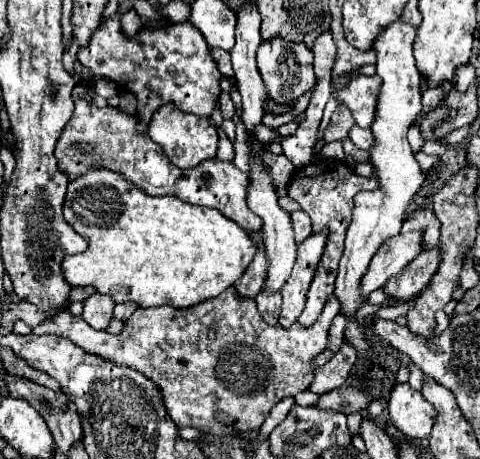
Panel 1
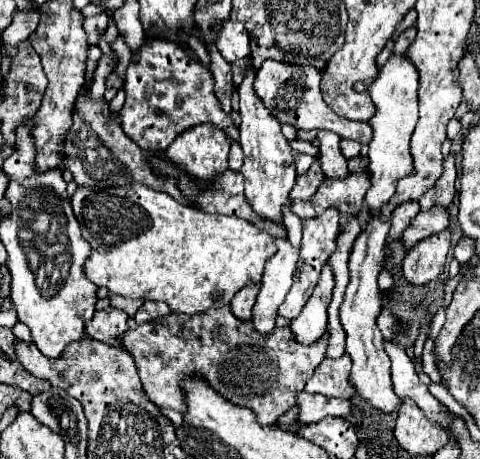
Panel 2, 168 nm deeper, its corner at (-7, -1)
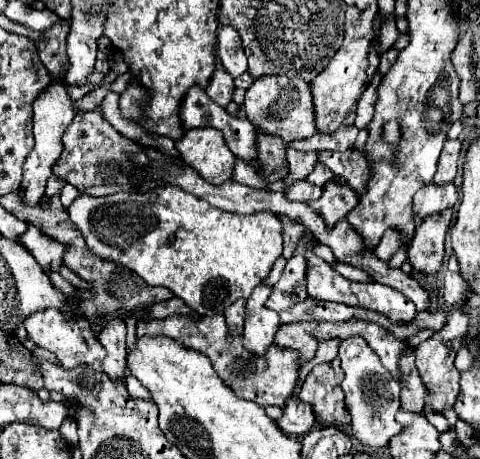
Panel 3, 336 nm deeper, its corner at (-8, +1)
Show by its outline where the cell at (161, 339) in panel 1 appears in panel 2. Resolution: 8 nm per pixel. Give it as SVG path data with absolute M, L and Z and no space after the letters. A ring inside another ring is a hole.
M221 306L205 310L203 314L193 314L193 316L169 314L167 318L157 318L155 322L139 324L135 330L127 330L121 336L121 346L127 352L131 350L129 354L135 358L135 364L139 366L143 388L159 408L187 412L187 402L185 402L185 392L181 390L181 382L197 374L199 378L205 378L205 382L225 400L253 410L259 424L273 426L277 424L281 414L285 414L291 406L297 404L297 396L303 392L307 380L313 376L315 368L325 360L329 346L329 330L315 344L305 346L295 340L289 326L273 330L271 334L263 336L255 330L251 320L241 322L231 312L231 306Z

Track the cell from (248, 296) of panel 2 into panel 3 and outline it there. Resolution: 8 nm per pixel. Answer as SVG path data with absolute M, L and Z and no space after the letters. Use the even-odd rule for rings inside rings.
M236 300L236 304L232 304L230 308L224 310L226 316L226 326L230 330L232 336L240 336L242 326L244 326L244 300Z

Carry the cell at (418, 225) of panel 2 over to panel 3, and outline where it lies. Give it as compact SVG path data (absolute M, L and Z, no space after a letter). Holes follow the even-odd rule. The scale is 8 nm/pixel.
M430 182L424 188L420 188L414 196L414 208L416 208L416 216L420 220L424 220L424 216L432 216L442 212L448 206L454 206L458 198L458 192L454 188L454 182L448 182L444 186Z

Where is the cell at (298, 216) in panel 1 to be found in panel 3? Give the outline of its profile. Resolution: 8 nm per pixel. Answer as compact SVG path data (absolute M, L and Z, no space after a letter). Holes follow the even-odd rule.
M306 178L296 180L288 190L286 196L288 200L300 200L300 202L310 202L310 200L318 200L322 194L322 188L310 184Z

